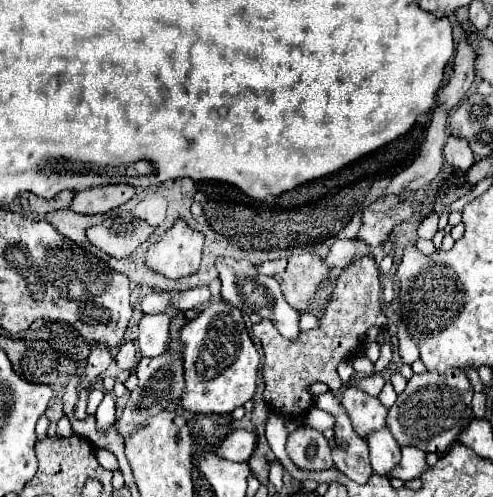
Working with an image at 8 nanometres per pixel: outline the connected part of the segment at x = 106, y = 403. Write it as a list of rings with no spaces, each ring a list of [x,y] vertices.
[[[106,393],[106,397],[102,399],[102,403],[98,405],[98,411],[96,411],[96,421],[98,421],[100,429],[106,429],[106,427],[110,427],[116,421],[114,409],[116,409],[114,397],[110,393]]]

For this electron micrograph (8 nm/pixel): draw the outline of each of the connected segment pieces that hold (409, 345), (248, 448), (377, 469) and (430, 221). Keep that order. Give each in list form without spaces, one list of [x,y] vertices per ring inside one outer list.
[[[400,323],[398,327],[398,341],[400,341],[400,347],[398,347],[398,353],[402,357],[404,363],[412,365],[416,359],[418,359],[418,347],[416,343],[410,339],[410,335],[406,333],[406,327]]]
[[[234,429],[226,435],[226,439],[218,447],[218,455],[228,461],[242,463],[246,461],[256,445],[256,433],[246,431],[246,429]]]
[[[388,427],[378,431],[376,435],[372,433],[368,437],[368,447],[370,447],[370,463],[374,473],[384,479],[390,479],[390,471],[400,463],[400,447],[396,445]]]
[[[430,213],[428,217],[424,217],[424,221],[418,227],[418,237],[422,239],[432,239],[434,233],[438,231],[438,213]]]

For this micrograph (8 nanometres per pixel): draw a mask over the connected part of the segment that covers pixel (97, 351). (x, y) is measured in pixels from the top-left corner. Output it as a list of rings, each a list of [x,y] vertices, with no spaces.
[[[94,345],[94,347],[92,347],[92,351],[90,351],[90,355],[88,355],[88,365],[86,365],[86,377],[88,377],[88,381],[90,381],[90,385],[86,387],[86,395],[92,393],[94,381],[98,379],[100,373],[106,371],[106,367],[110,365],[110,361],[112,361],[110,349],[100,347],[100,345]]]

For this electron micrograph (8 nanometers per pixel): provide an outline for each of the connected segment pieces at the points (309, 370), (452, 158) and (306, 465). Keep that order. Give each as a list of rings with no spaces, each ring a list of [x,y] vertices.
[[[362,255],[354,259],[336,279],[336,287],[322,309],[322,317],[318,317],[318,327],[302,331],[300,339],[284,339],[270,321],[252,325],[252,333],[262,343],[264,351],[264,399],[270,411],[288,419],[304,421],[314,405],[314,395],[310,391],[312,383],[322,381],[330,385],[332,391],[338,391],[344,385],[336,367],[360,353],[370,327],[386,327],[388,323],[378,297],[380,281],[376,259],[372,255]]]
[[[452,135],[448,137],[446,147],[444,147],[444,159],[456,173],[466,173],[474,165],[474,155],[472,155],[468,143],[462,139],[456,139]]]
[[[300,425],[288,435],[286,453],[296,467],[306,471],[326,471],[334,467],[328,441],[322,437],[320,431],[306,425]]]

